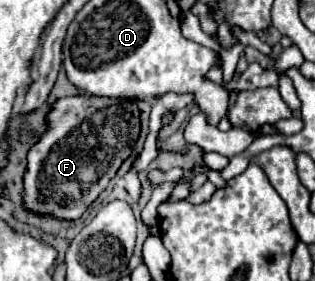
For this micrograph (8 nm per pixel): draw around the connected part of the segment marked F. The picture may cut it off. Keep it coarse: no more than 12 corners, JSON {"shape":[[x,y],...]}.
{"shape":[[57,99],[23,207],[77,221],[133,153],[137,99]]}

